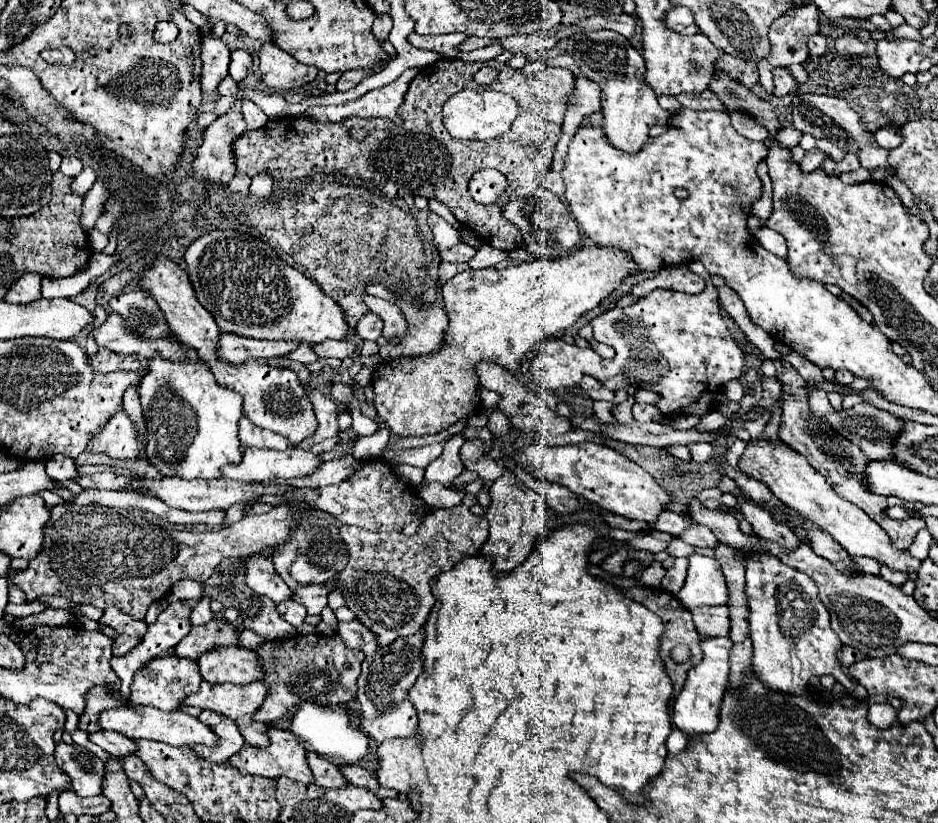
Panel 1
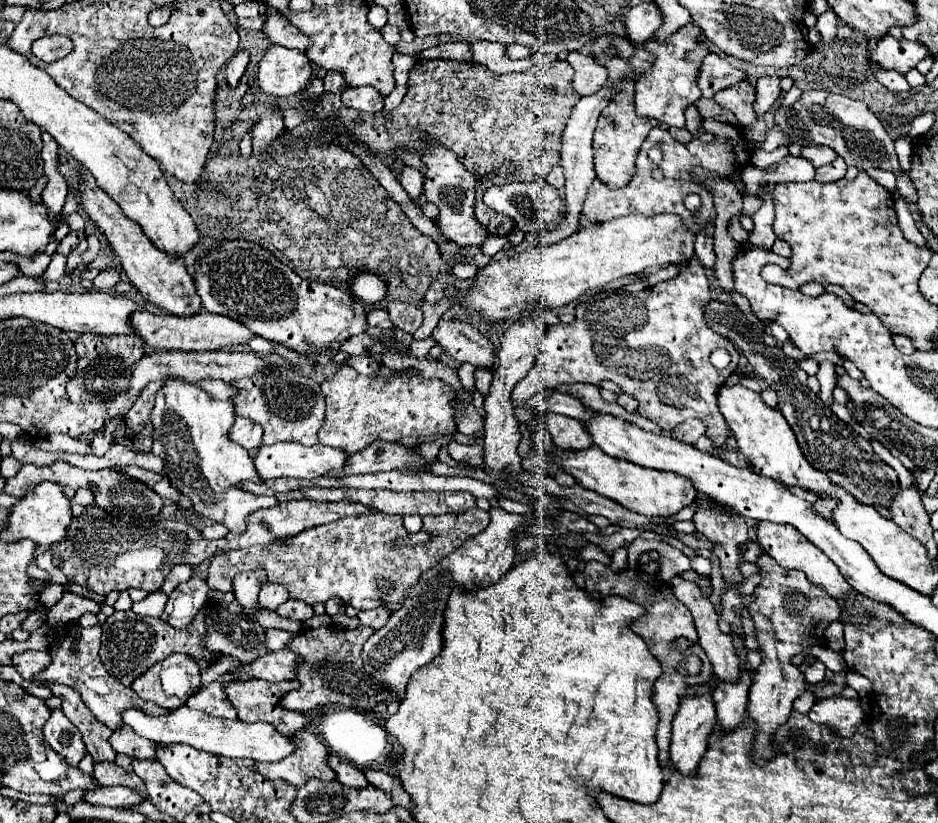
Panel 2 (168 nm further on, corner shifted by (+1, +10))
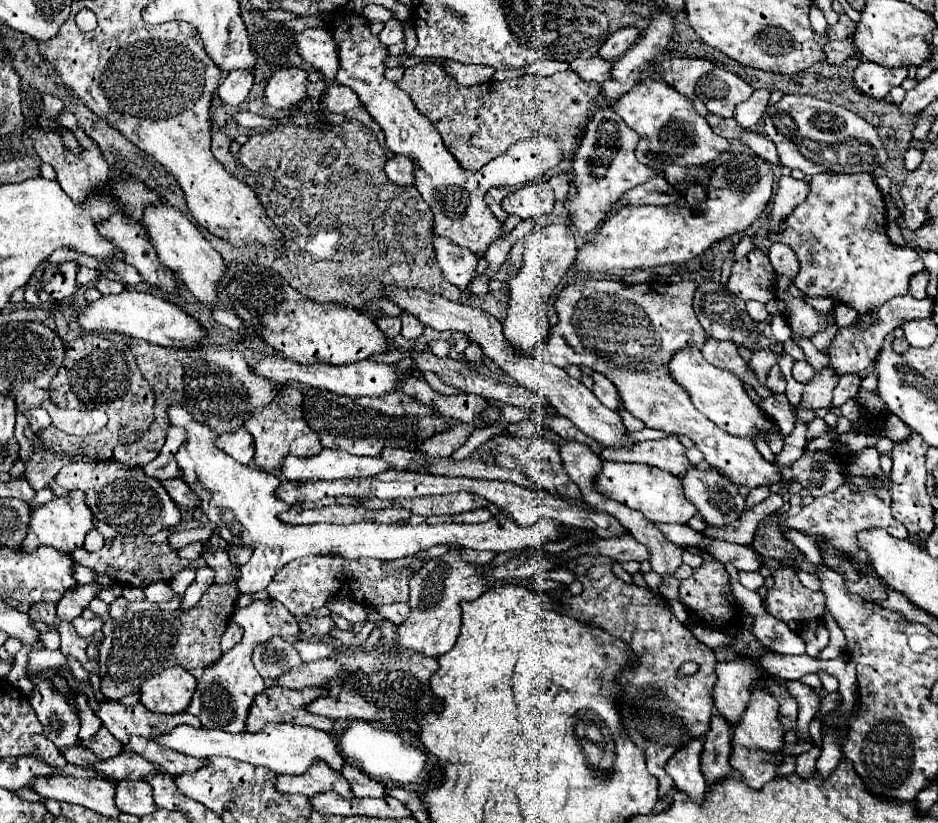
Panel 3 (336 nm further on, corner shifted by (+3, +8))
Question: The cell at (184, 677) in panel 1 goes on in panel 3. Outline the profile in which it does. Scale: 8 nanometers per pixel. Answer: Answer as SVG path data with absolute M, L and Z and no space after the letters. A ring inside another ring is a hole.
M169 667L141 683L141 703L149 711L181 713L191 703L195 685L195 677L185 667Z

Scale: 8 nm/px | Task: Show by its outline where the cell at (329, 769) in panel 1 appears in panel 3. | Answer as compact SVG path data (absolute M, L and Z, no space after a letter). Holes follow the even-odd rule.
M343 765L341 773L349 781L355 797L383 797L385 795L385 787L379 781L371 779L369 775L363 775L363 771L359 771L357 767Z

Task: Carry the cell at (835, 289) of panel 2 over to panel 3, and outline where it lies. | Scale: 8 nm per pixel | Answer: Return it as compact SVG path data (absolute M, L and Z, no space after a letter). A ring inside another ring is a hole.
M805 297L805 301L807 301L809 305L813 305L813 307L819 307L821 313L828 313L828 311L835 308L832 299L829 297Z

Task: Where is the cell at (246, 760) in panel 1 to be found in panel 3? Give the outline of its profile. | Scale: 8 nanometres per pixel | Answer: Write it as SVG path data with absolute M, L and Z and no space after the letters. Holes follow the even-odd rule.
M313 763L303 775L277 775L275 787L281 793L299 793L305 797L313 797L325 791L335 791L343 797L353 797L347 779L339 771L331 771L327 763Z

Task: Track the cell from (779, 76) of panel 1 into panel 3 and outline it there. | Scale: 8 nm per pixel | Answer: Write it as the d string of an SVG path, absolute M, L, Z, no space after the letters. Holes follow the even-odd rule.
M757 89L751 99L739 103L737 111L735 111L735 121L743 127L743 129L751 129L753 125L757 125L761 121L761 117L767 111L767 103L769 103L769 95L771 91L767 89Z

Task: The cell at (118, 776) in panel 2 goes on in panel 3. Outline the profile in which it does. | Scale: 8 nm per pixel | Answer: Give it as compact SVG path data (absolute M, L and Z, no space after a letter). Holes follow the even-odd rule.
M79 745L69 747L63 755L65 755L67 763L75 763L75 767L93 767L95 763L101 763L101 761L95 757L93 751L83 749L83 747L79 747Z

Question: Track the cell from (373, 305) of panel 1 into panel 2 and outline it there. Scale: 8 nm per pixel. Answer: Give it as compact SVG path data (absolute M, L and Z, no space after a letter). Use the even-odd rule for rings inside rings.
M391 301L387 305L387 311L391 315L393 325L407 333L415 333L423 323L423 313L417 305L401 305L401 301Z

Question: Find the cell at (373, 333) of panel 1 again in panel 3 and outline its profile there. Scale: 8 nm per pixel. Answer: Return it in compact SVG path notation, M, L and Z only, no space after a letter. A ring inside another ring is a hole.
M379 317L379 319L375 319L375 325L389 339L393 339L393 337L397 337L401 333L401 321L399 321L399 317Z

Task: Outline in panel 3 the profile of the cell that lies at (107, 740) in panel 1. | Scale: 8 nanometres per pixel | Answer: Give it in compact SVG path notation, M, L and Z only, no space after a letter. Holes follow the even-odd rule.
M131 735L129 743L123 745L123 751L133 751L137 755L141 755L143 759L147 759L149 763L155 763L161 771L177 775L177 773L191 773L197 771L199 767L203 767L203 759L197 757L189 757L171 749L165 749L161 745L157 745L151 739L143 739L137 735Z

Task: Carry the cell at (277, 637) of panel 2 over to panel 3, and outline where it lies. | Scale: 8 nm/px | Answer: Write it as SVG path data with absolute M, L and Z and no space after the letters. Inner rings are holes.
M295 641L295 649L299 651L299 655L305 663L317 661L317 659L327 659L337 651L335 647L331 647L327 643L307 643L307 641Z

